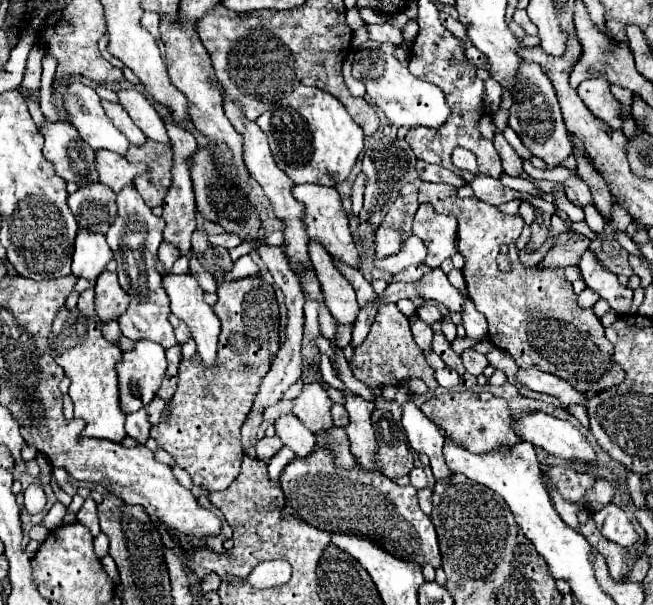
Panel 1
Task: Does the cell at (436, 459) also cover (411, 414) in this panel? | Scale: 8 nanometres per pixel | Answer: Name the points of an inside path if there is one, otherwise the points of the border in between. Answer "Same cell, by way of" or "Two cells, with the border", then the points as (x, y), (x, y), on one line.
Same cell, by way of (429, 437)

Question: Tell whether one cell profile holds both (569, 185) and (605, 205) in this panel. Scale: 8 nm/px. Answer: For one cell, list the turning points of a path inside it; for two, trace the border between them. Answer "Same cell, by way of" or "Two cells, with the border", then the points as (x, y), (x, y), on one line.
Two cells, with the border (576, 174), (579, 175), (579, 177), (582, 180), (584, 180), (584, 182), (586, 182), (586, 184), (589, 186), (589, 189), (592, 193), (593, 204)

